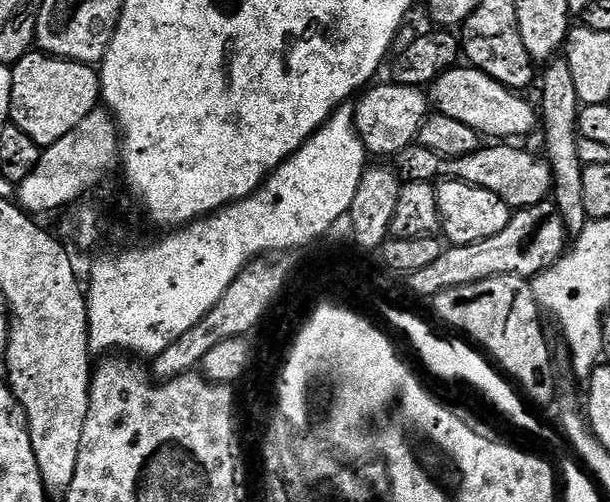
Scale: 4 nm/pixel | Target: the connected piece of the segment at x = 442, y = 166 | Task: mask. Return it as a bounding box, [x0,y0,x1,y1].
[397,142,553,210]

